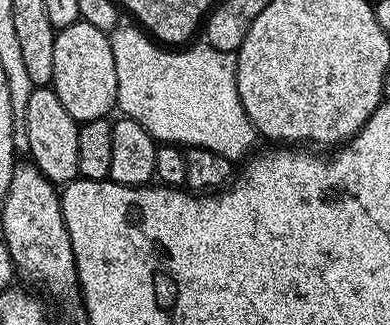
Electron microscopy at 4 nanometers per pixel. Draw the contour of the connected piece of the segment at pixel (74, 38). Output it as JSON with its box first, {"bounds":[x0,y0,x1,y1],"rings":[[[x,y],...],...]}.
{"bounds":[50,29,117,125],"rings":[[[82,29],[60,30],[55,36],[50,86],[76,124],[84,125],[110,116],[111,107],[113,111],[116,106],[117,69],[108,36],[101,33],[91,39]]]}

